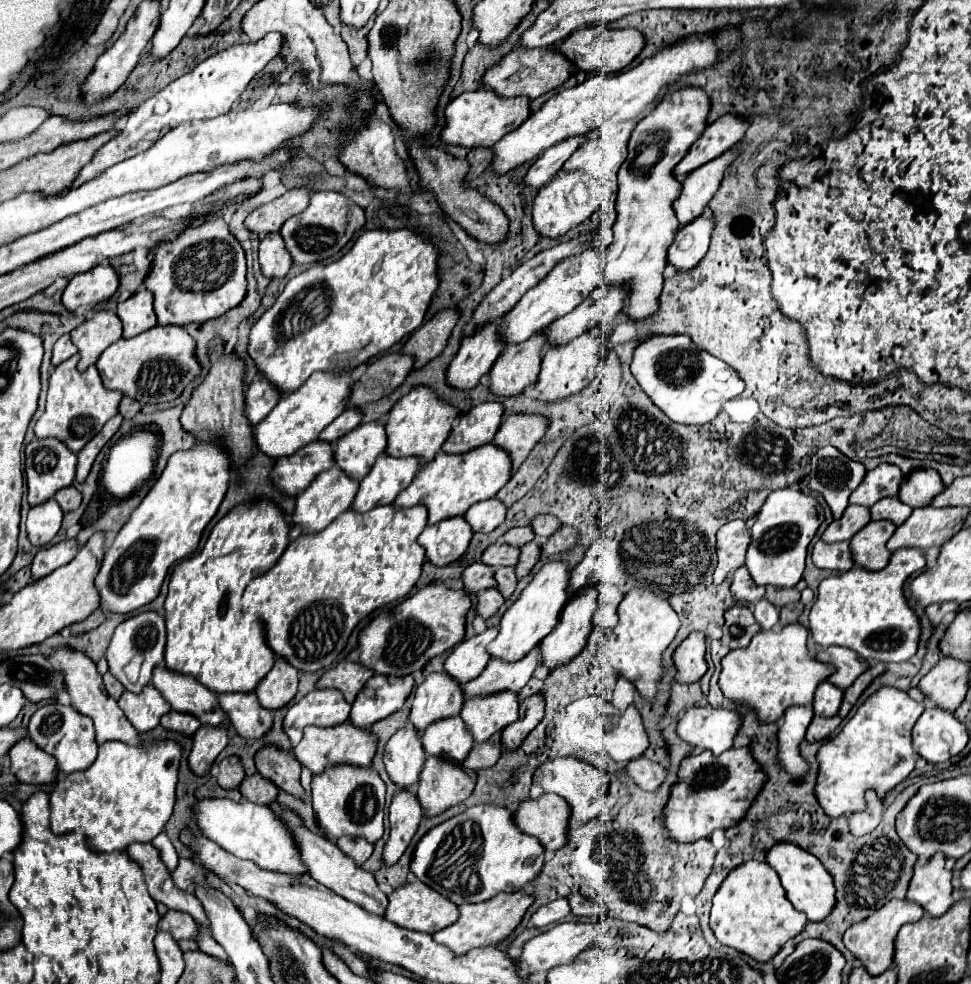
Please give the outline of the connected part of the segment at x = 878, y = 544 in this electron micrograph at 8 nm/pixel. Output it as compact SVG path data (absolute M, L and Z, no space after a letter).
M888 520L868 522L866 530L858 532L856 538L852 538L850 542L850 550L856 566L862 566L872 572L878 572L884 566L888 566L892 552L886 548L886 542L894 534L894 530L896 526Z

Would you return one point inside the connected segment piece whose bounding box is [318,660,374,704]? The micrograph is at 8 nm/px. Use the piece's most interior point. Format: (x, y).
(348, 677)

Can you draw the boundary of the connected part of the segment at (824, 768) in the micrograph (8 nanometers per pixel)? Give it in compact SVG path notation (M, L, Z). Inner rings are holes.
M880 688L856 710L856 714L848 720L848 724L842 728L838 736L820 746L816 754L820 764L814 790L816 800L828 818L852 814L850 816L852 836L870 834L880 824L886 802L880 802L878 798L884 800L884 796L898 784L902 784L914 770L920 754L912 748L912 728L922 712L924 704L914 702L906 692ZM866 790L874 790L878 798L876 794L868 794L868 798L864 798Z

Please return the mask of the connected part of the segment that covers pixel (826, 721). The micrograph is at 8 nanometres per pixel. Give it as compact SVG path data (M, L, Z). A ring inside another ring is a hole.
M814 716L814 720L810 722L810 726L806 730L806 740L808 742L824 742L826 738L830 738L836 732L840 722L842 722L840 716L832 716L832 718Z

